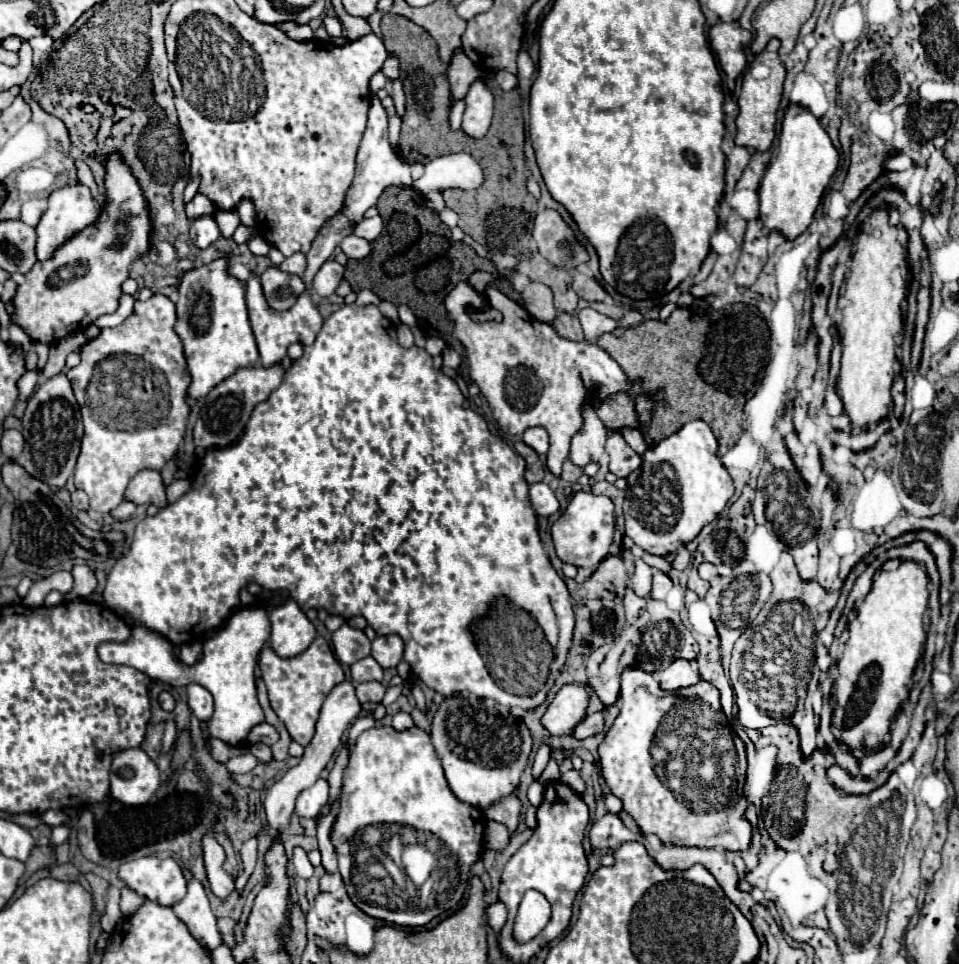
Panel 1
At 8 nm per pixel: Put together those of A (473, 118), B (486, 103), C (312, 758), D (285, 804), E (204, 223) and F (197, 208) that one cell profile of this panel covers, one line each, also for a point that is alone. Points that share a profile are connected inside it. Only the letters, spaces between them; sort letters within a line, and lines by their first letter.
A B
C D
E
F

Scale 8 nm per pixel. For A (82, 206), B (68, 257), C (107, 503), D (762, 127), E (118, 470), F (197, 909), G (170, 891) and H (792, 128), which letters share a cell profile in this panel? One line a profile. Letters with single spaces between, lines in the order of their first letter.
A
B
C E
D
F
G
H

